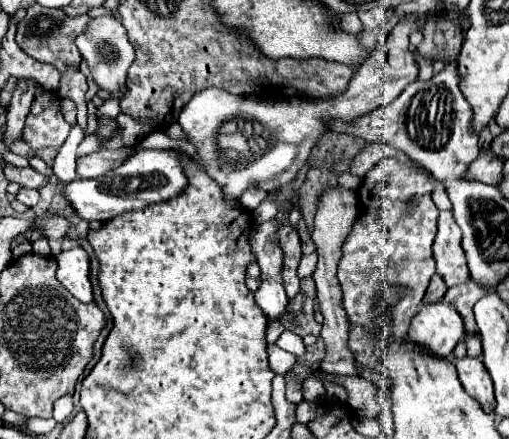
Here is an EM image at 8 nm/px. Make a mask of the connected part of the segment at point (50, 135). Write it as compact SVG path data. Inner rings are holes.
M55 93L35 97L35 103L27 117L27 127L23 129L23 139L35 149L59 149L65 143L69 131L71 125L59 113L59 97Z

